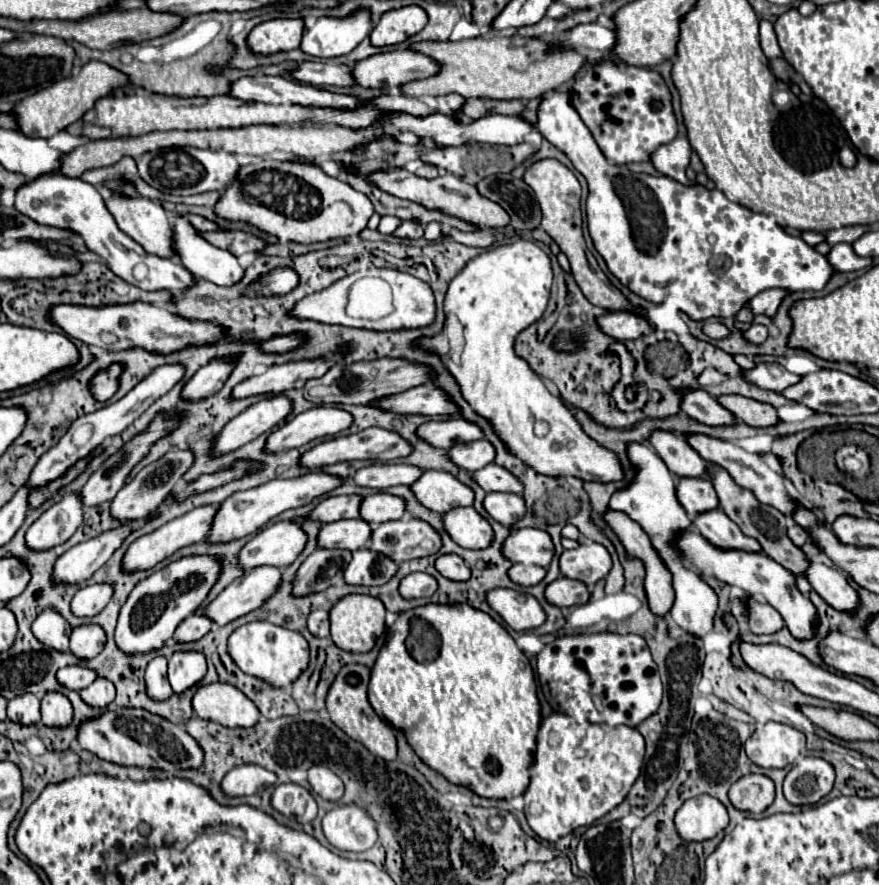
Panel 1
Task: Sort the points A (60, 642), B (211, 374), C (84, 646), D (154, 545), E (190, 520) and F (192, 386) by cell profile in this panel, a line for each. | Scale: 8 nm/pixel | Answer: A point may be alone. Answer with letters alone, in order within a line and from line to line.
A
B F
C
D E

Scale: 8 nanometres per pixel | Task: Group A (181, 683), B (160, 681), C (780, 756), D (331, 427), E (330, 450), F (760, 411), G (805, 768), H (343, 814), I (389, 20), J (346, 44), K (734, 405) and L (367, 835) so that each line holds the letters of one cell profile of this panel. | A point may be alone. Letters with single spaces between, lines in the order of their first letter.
A
B
C
D
E
F K
G
H L
I
J

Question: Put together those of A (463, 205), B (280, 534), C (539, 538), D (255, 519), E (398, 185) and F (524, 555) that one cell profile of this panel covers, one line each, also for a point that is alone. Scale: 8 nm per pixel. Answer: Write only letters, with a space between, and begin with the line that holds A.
A E
B
C F
D

